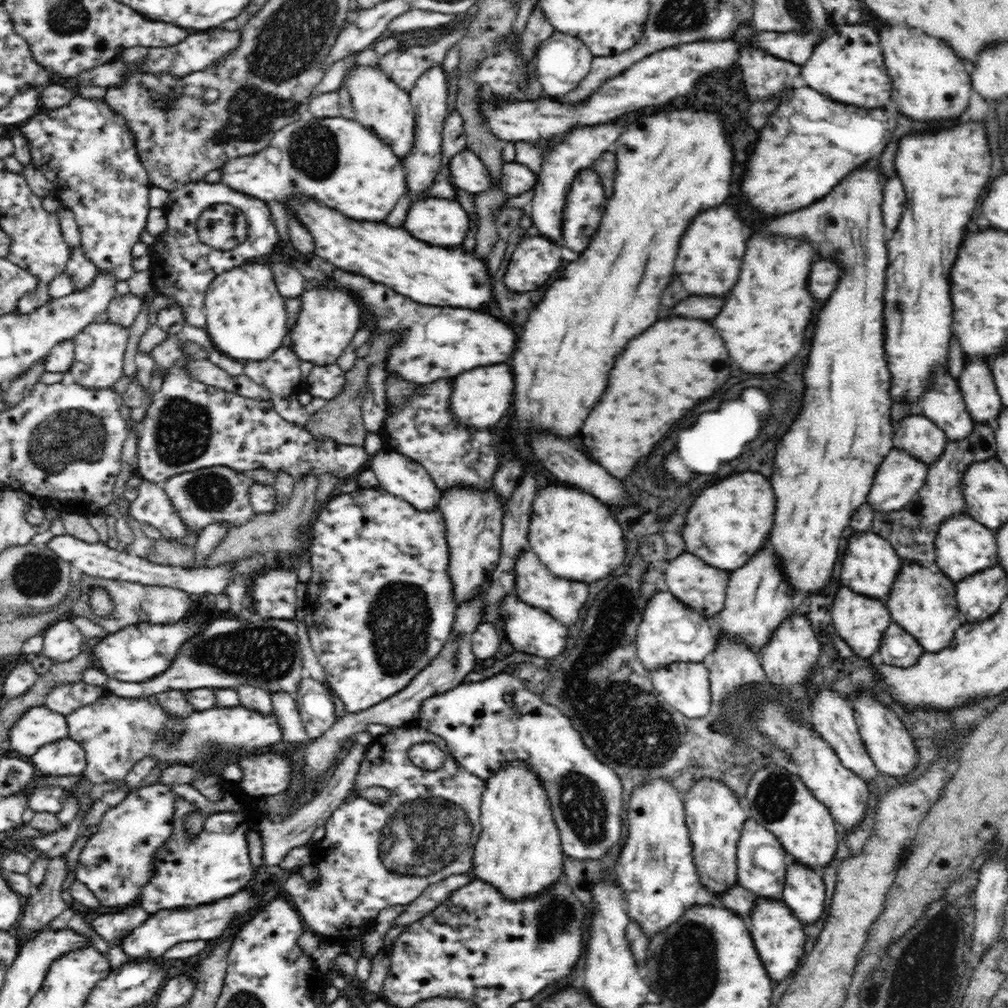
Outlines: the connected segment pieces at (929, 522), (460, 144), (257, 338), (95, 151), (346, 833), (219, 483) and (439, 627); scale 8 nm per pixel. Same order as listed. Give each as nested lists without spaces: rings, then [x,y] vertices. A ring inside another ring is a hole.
[[[975,422],[966,440],[947,442],[947,448],[939,460],[929,465],[925,483],[912,500],[900,510],[892,512],[874,510],[868,530],[885,538],[894,547],[901,560],[916,560],[920,565],[935,567],[935,536],[939,532],[939,526],[952,514],[963,512],[966,508],[960,491],[962,474],[974,462],[995,458],[996,452],[994,425]]]
[[[454,111],[449,117],[445,118],[443,125],[442,145],[442,169],[440,173],[448,183],[453,184],[453,178],[450,172],[450,162],[456,154],[466,149],[467,140],[466,130],[464,129],[462,115]]]
[[[242,264],[220,274],[208,287],[205,296],[206,328],[213,348],[227,357],[244,363],[266,360],[275,350],[284,346],[288,334],[284,298],[276,288],[275,275],[264,264]]]
[[[75,96],[68,104],[60,108],[50,109],[49,112],[33,114],[25,123],[21,125],[22,133],[30,145],[32,154],[31,165],[34,166],[44,177],[52,183],[52,195],[60,201],[61,205],[74,214],[78,231],[80,231],[80,249],[82,255],[88,258],[100,272],[110,272],[115,276],[116,281],[128,281],[134,274],[132,248],[136,242],[140,242],[140,235],[145,231],[147,218],[152,207],[149,205],[149,192],[152,186],[149,184],[148,171],[140,161],[140,156],[134,141],[133,132],[129,130],[125,118],[117,113],[105,100],[97,101],[92,98],[82,98]]]
[[[414,724],[413,726],[398,727],[392,729],[390,732],[374,738],[365,753],[364,759],[360,762],[358,772],[354,776],[354,786],[350,788],[350,794],[342,800],[342,804],[329,816],[329,819],[325,822],[325,835],[322,839],[316,842],[314,848],[311,848],[312,864],[318,867],[320,870],[319,883],[317,885],[306,885],[306,879],[297,871],[286,880],[286,893],[289,895],[289,899],[296,905],[296,910],[299,914],[302,914],[302,920],[306,922],[306,927],[310,928],[310,931],[318,932],[322,936],[332,936],[332,938],[350,938],[354,934],[362,934],[362,932],[368,931],[367,926],[370,926],[378,912],[384,910],[386,906],[408,906],[416,898],[419,898],[424,890],[427,890],[428,886],[432,886],[435,882],[443,881],[446,877],[459,874],[470,874],[472,871],[473,862],[473,850],[476,848],[476,842],[480,838],[482,830],[480,815],[481,815],[481,798],[485,791],[486,781],[478,778],[475,774],[468,772],[466,769],[462,769],[457,764],[456,760],[449,753],[448,745],[446,741],[437,734],[428,732],[425,728]],[[421,742],[434,742],[434,744],[446,754],[446,760],[443,765],[432,771],[422,769],[415,766],[408,757],[408,751],[415,744],[421,744]],[[372,786],[380,786],[385,788],[389,795],[382,803],[372,803],[372,801],[362,797],[360,792],[366,790],[366,788],[372,788]]]
[[[225,466],[185,471],[162,482],[161,487],[169,496],[173,508],[177,510],[182,524],[186,526],[186,534],[176,540],[182,545],[193,547],[198,534],[208,525],[224,524],[230,529],[250,521],[256,513],[249,500],[249,490],[254,483],[250,476]]]
[[[380,486],[365,488],[359,487],[350,494],[335,494],[327,502],[323,503],[311,521],[312,536],[308,546],[311,552],[311,578],[307,583],[306,618],[302,623],[308,631],[310,645],[323,666],[326,679],[334,689],[335,694],[344,702],[349,713],[357,713],[400,692],[430,664],[438,655],[443,653],[445,646],[451,640],[453,624],[457,612],[457,602],[453,596],[453,585],[449,578],[449,548],[445,520],[441,516],[441,510],[432,509],[421,512],[414,508],[402,497],[394,496]]]

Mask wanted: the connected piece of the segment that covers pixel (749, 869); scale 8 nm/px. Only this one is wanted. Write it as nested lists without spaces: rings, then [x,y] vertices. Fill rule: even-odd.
[[[754,819],[744,823],[736,850],[736,882],[758,897],[780,901],[783,895],[784,878],[787,874],[789,855],[771,830]]]

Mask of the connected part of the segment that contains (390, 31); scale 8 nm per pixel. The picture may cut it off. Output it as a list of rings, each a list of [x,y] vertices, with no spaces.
[[[408,10],[392,18],[387,24],[384,36],[394,36],[417,30],[441,30],[456,17],[456,14],[444,14],[436,10]]]

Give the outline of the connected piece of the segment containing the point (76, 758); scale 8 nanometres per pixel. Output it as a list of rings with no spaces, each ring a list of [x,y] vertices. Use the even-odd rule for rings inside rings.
[[[70,737],[42,746],[30,759],[42,775],[78,777],[87,761],[82,746]]]

